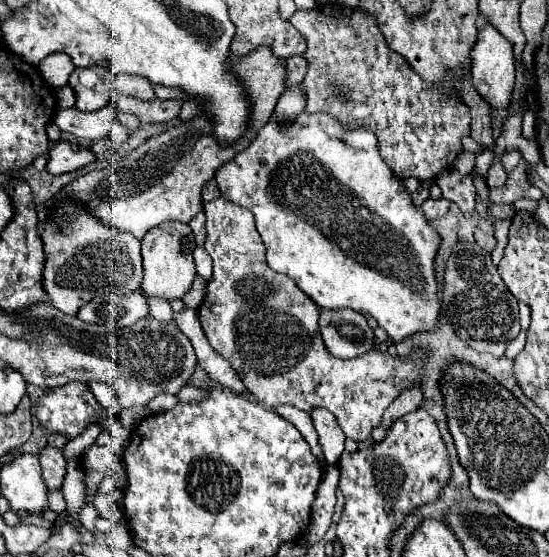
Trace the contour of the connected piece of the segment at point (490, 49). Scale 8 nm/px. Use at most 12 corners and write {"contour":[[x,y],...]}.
{"contour":[[492,24],[470,50],[472,80],[492,108],[508,110],[516,84],[512,42]]}

